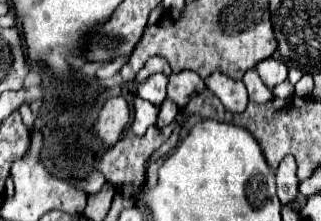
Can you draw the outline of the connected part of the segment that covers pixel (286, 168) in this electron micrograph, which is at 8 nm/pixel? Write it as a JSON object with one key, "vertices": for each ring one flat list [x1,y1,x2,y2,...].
{"vertices":[[293,155,285,157,281,165,275,169,275,183,277,183,277,195,281,203,291,203,297,195,297,185,299,185]]}

